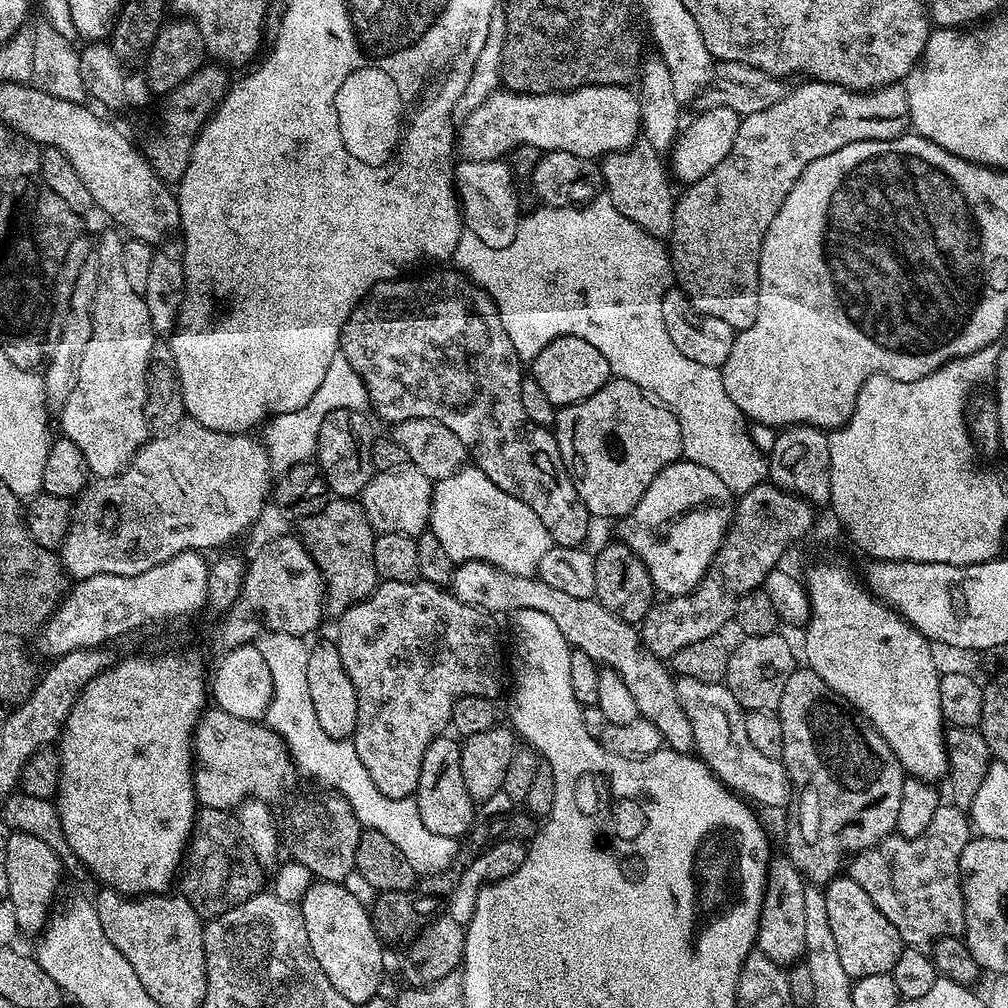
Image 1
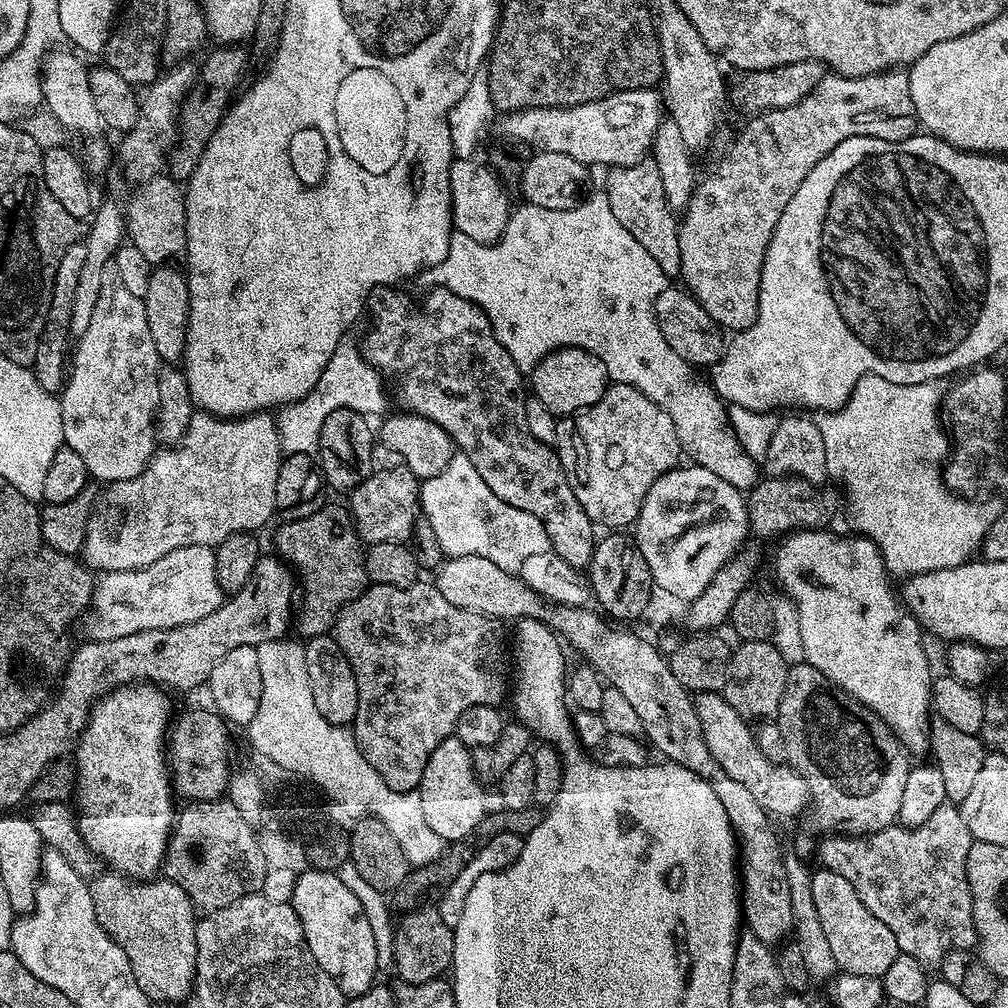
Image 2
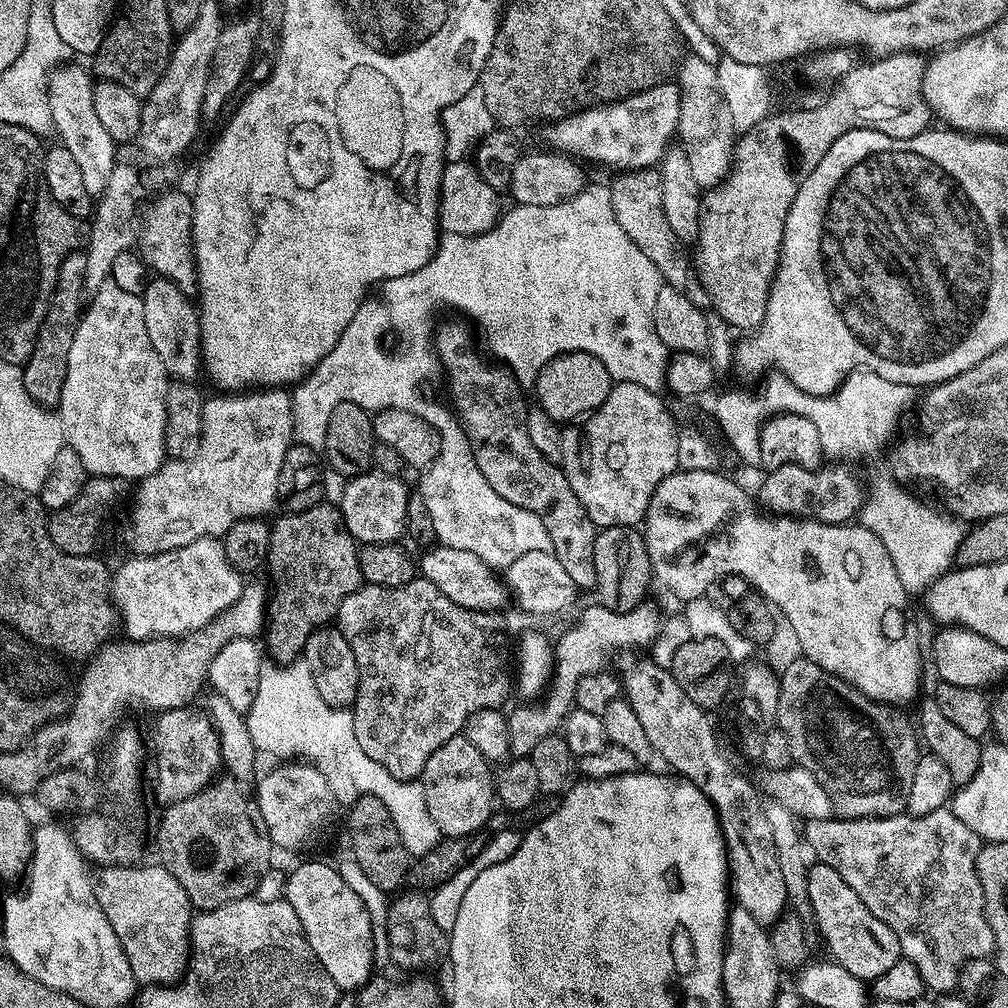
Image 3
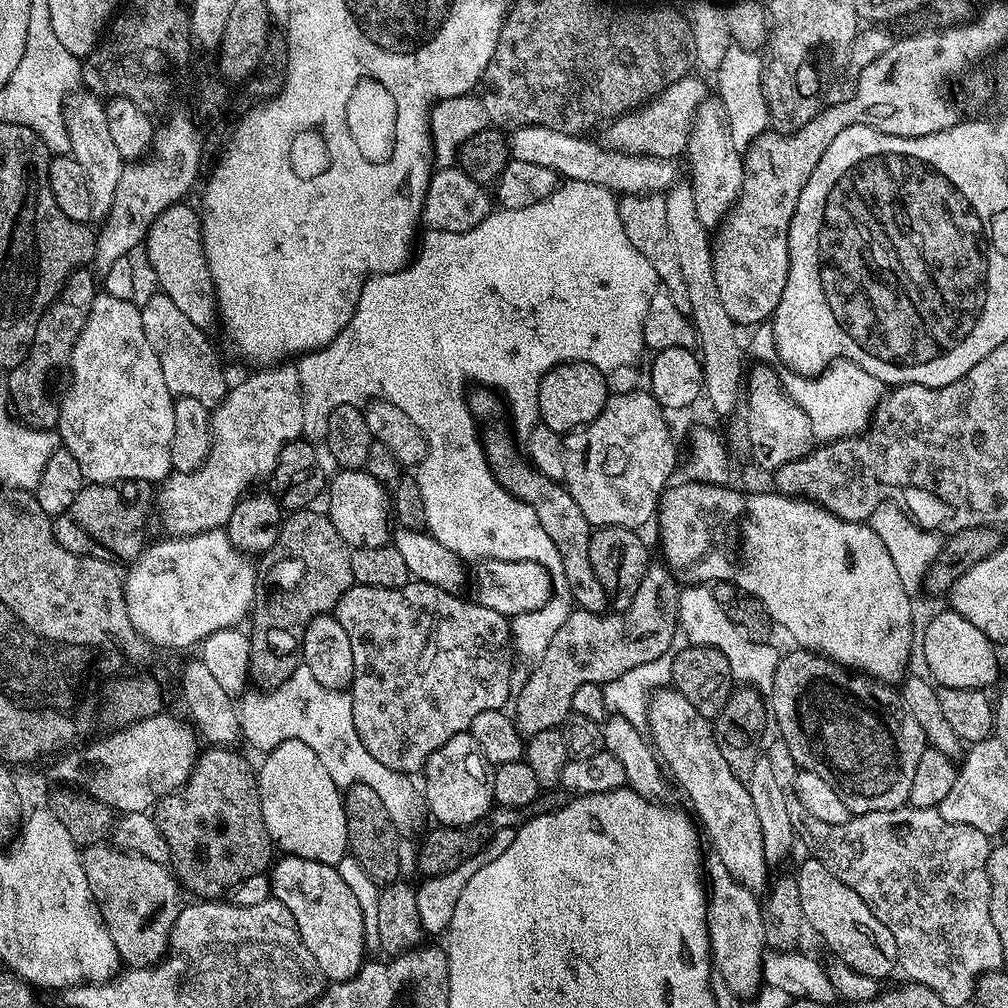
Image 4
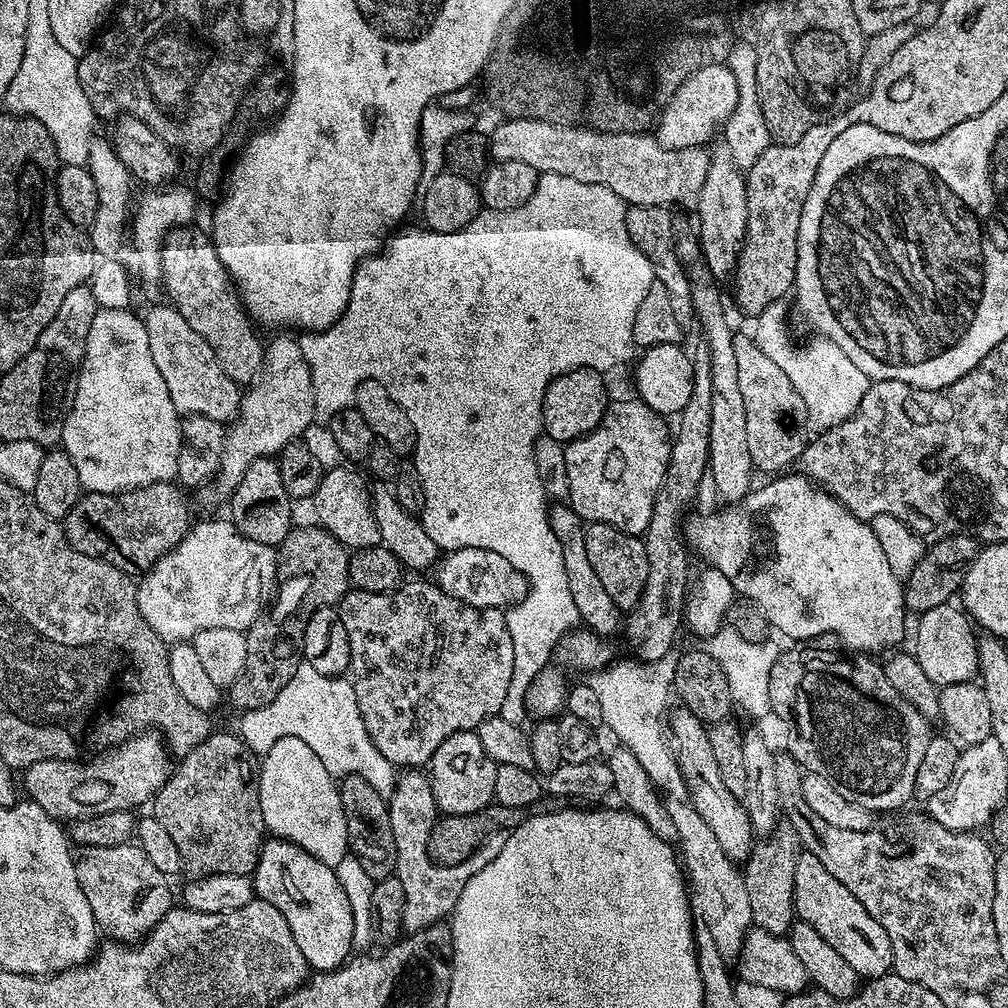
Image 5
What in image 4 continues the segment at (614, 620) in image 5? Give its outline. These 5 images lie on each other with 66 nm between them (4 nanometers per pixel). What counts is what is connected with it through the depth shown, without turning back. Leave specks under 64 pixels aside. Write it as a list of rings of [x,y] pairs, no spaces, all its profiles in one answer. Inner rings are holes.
[[[500,428],[485,431],[482,436],[484,457],[492,467],[492,474],[497,483],[512,493],[518,500],[531,505],[542,522],[542,530],[550,534],[554,546],[560,555],[559,571],[564,571],[564,580],[568,583],[568,592],[576,599],[576,608],[584,608],[587,612],[603,613],[609,607],[606,590],[602,590],[602,582],[598,582],[598,574],[590,566],[590,538],[594,531],[586,514],[578,510],[578,502],[568,493],[563,483],[546,478],[536,471],[523,455],[516,453],[516,444]]]

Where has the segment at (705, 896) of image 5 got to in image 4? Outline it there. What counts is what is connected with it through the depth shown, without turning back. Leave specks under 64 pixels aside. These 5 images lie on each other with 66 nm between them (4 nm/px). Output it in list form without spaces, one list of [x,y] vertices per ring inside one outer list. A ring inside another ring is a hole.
[[[715,854],[706,860],[706,891],[708,893],[708,946],[712,950],[715,971],[736,996],[748,998],[761,987],[760,961],[766,945],[762,930],[761,901],[753,889],[742,886],[726,870],[722,858]]]

